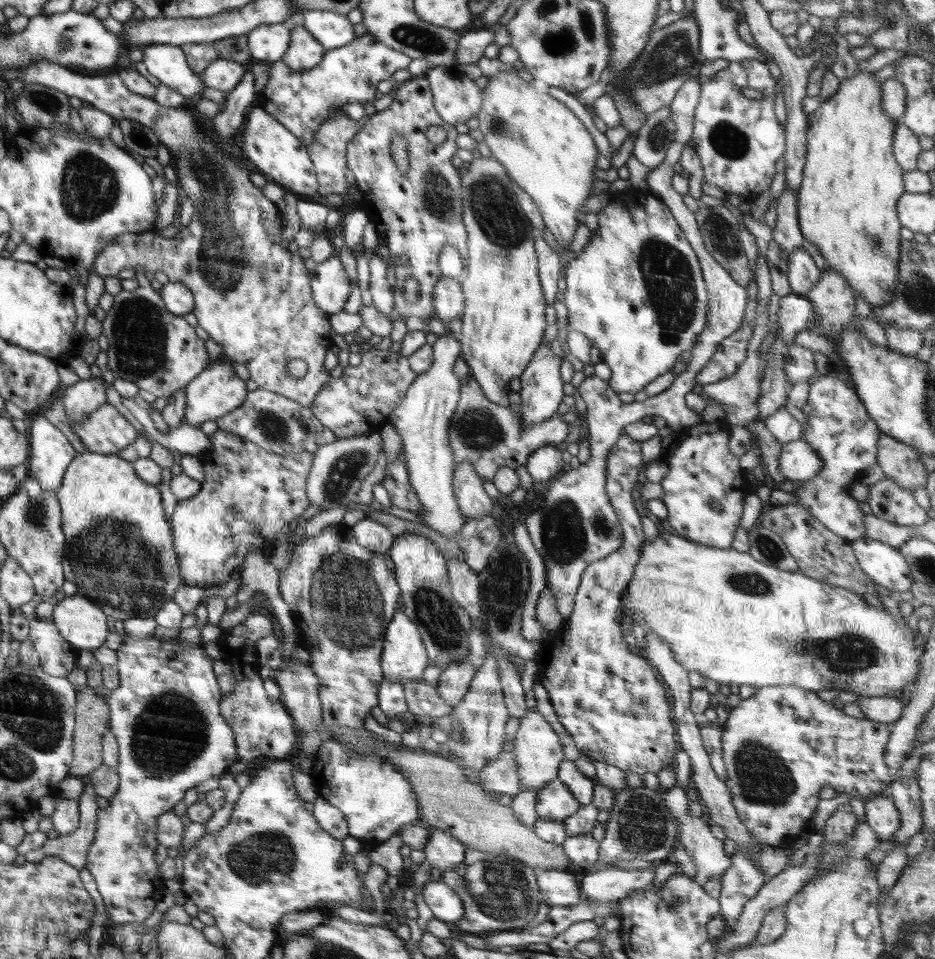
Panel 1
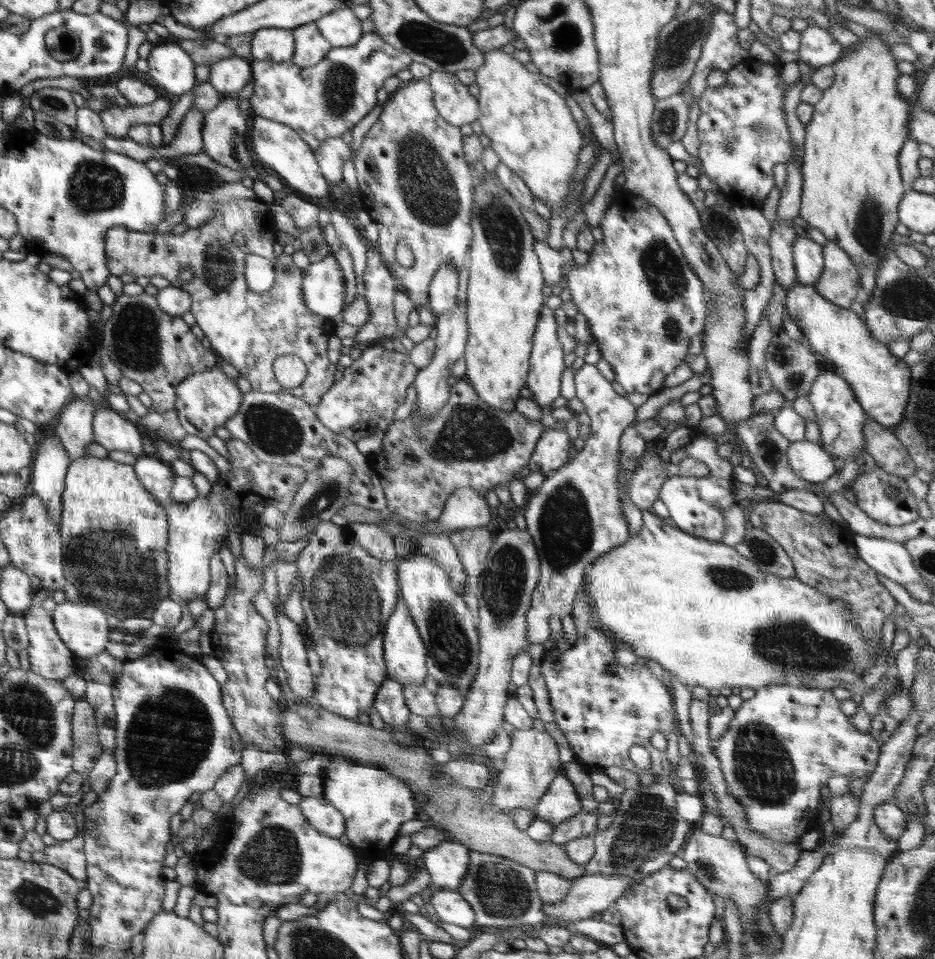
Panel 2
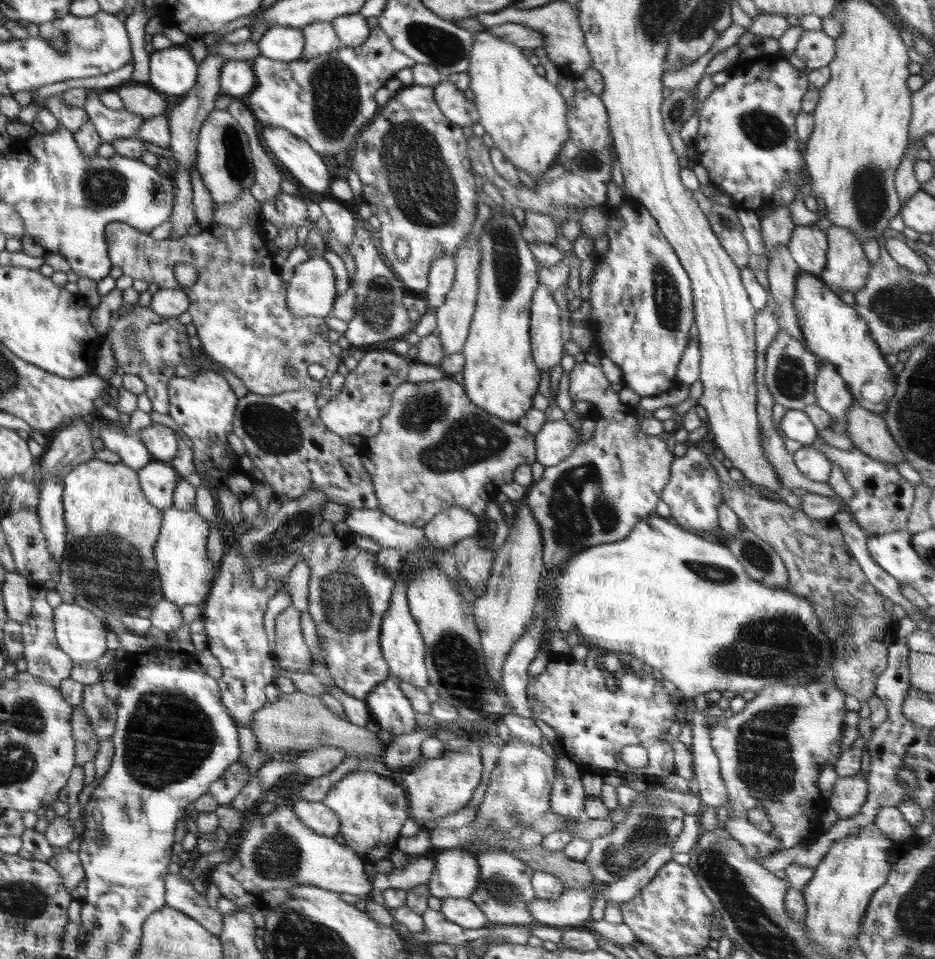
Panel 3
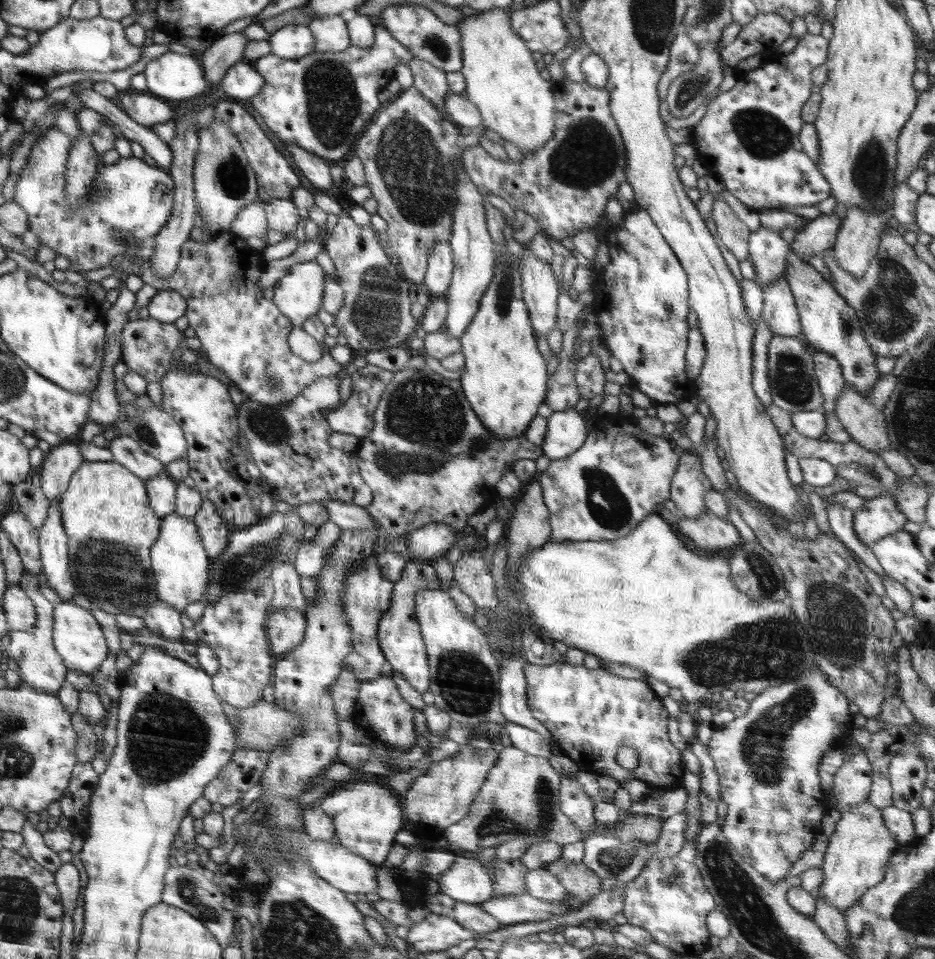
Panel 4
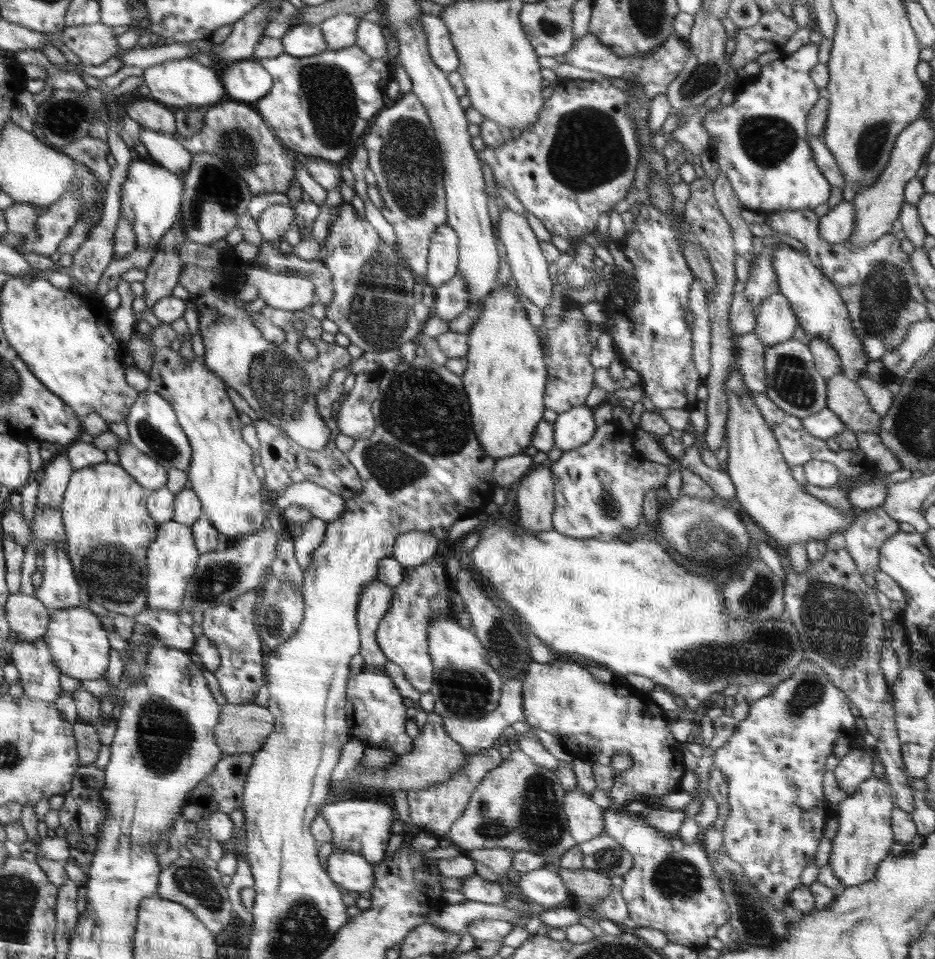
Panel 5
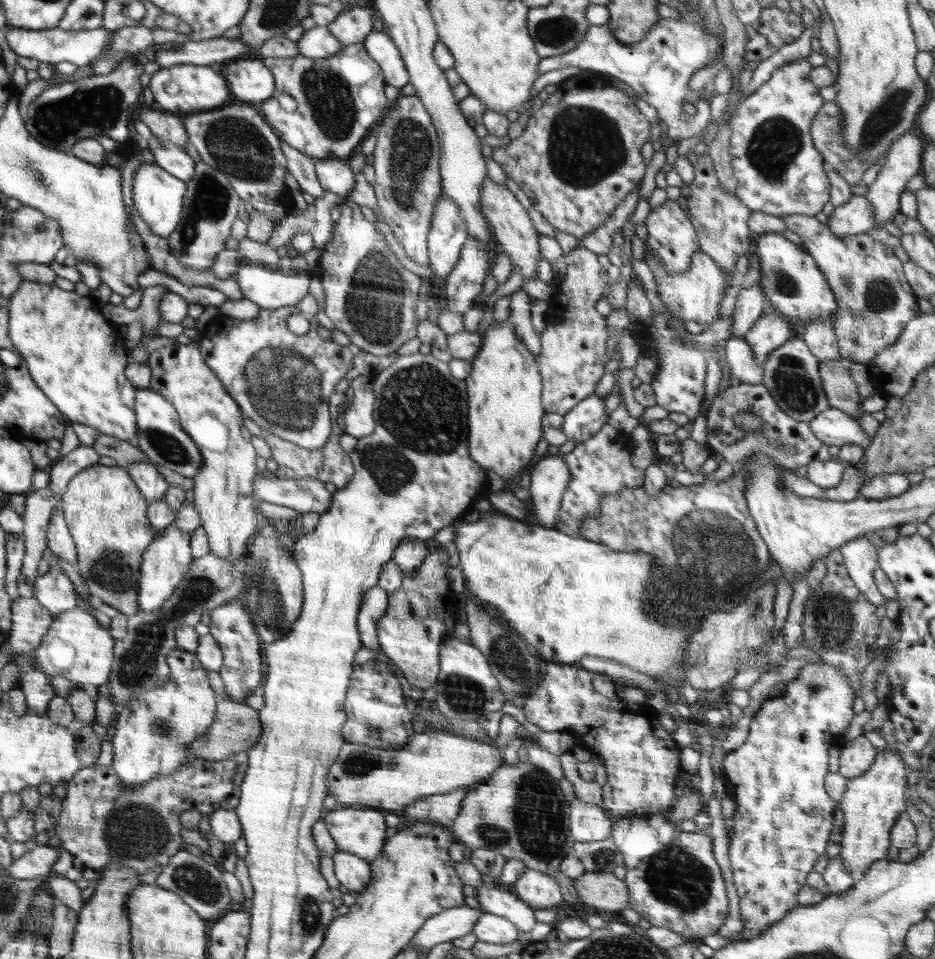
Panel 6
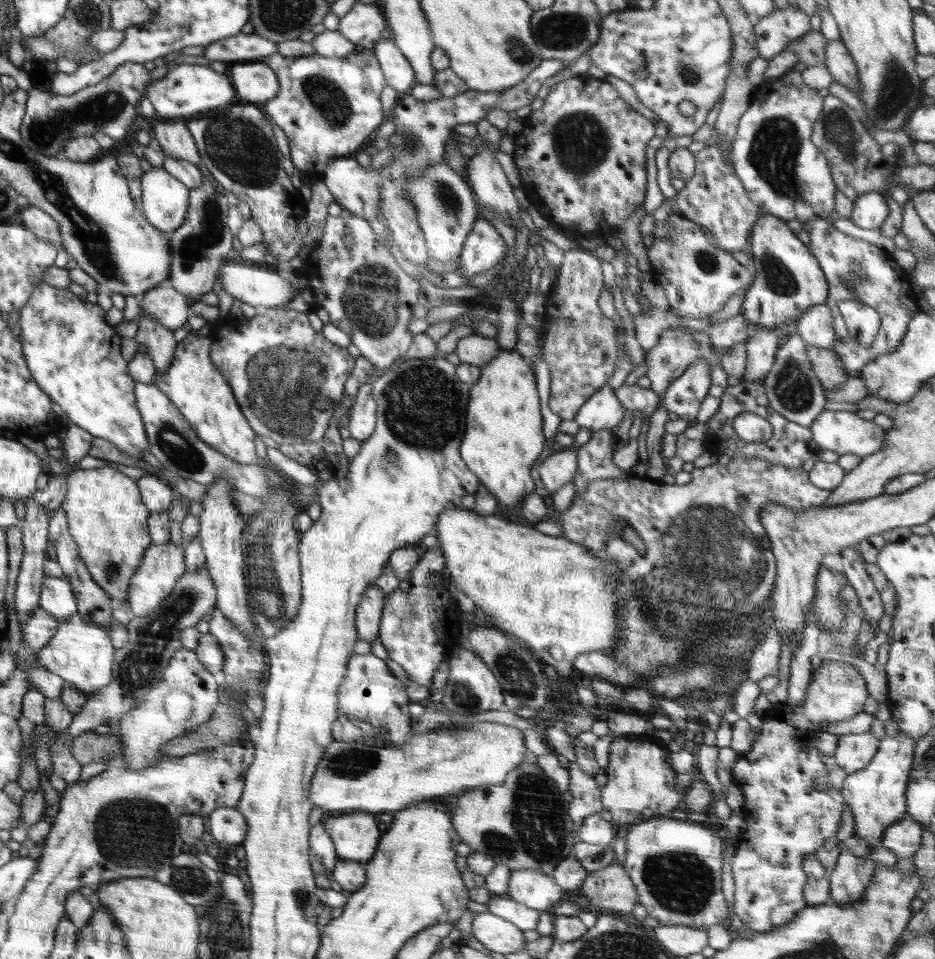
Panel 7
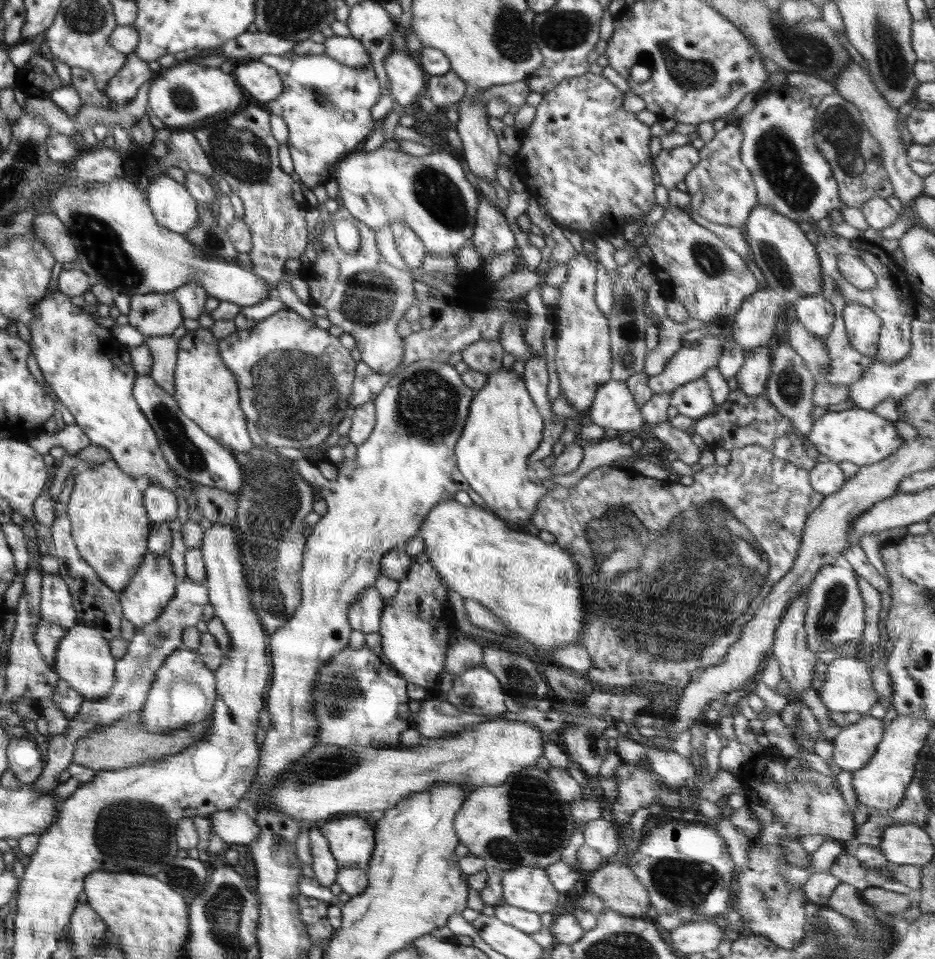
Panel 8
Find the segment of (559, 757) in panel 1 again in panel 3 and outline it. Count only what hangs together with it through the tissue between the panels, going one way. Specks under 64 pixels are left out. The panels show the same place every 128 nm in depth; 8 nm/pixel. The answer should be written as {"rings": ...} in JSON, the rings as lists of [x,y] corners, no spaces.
{"rings":[[[516,739],[507,741],[499,753],[499,758],[492,770],[490,783],[487,784],[482,802],[478,805],[477,815],[474,821],[467,826],[458,829],[444,829],[438,827],[429,831],[430,845],[432,848],[465,848],[474,850],[480,845],[480,839],[476,837],[478,827],[496,827],[498,832],[510,834],[512,829],[520,827],[520,832],[536,830],[540,836],[548,836],[556,830],[568,830],[572,838],[592,841],[598,836],[614,832],[616,823],[606,819],[578,819],[568,821],[563,816],[558,816],[549,810],[549,800],[555,779],[555,761],[550,757],[541,745],[534,746]]]}

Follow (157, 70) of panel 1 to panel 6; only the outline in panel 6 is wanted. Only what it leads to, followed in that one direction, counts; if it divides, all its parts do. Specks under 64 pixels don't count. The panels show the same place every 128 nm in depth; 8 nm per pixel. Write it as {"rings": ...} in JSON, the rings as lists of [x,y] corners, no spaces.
{"rings":[[[182,64],[170,67],[162,67],[160,70],[152,74],[150,90],[153,100],[160,104],[160,108],[164,111],[174,112],[194,112],[208,111],[208,108],[220,108],[222,102],[226,102],[226,98],[230,96],[228,84],[223,78],[223,74],[218,74],[209,66],[197,66],[192,64]]]}

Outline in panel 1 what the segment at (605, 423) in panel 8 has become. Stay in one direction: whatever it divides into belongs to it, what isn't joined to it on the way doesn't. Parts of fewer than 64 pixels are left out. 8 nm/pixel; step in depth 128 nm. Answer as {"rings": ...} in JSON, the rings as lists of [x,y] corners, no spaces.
{"rings":[[[558,445],[537,448],[532,454],[529,454],[525,467],[533,481],[550,481],[564,470],[562,452],[558,449]]]}

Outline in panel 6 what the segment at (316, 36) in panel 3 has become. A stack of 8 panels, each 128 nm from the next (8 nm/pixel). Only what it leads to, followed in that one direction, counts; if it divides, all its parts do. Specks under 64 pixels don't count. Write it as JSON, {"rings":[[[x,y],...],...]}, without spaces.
{"rings":[[[354,6],[340,12],[335,20],[327,25],[327,29],[344,47],[362,43],[366,35],[374,29],[371,11],[370,7]]]}

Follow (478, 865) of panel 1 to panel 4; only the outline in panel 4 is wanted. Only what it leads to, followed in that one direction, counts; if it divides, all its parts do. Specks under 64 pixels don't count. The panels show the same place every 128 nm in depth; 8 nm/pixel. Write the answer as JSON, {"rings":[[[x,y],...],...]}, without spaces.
{"rings":[[[495,859],[490,864],[490,869],[493,877],[490,899],[501,894],[520,894],[526,890],[525,878],[529,870],[520,859],[514,859],[512,862]]]}

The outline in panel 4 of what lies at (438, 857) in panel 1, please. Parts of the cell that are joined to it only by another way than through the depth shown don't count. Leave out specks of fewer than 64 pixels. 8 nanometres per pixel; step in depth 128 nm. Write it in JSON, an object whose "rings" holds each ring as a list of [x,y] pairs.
{"rings":[[[456,856],[452,866],[440,875],[439,892],[468,904],[490,900],[493,889],[490,871],[476,859]]]}

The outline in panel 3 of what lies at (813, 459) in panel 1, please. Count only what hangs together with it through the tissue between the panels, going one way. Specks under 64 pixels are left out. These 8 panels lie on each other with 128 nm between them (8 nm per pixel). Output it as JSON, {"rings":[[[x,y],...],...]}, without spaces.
{"rings":[[[802,445],[793,454],[793,461],[806,478],[816,482],[827,482],[834,466],[821,450],[812,445]]]}

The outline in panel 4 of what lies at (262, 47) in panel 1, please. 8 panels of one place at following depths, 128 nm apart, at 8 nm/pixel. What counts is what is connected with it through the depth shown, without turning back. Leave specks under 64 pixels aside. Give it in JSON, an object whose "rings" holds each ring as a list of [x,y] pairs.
{"rings":[[[286,25],[267,39],[272,54],[280,58],[302,58],[315,50],[312,31],[306,25]]]}

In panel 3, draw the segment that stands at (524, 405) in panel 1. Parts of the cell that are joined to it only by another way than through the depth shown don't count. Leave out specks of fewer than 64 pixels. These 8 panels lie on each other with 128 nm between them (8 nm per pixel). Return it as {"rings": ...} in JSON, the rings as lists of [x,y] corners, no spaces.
{"rings":[[[543,284],[536,287],[530,311],[532,361],[538,374],[546,374],[561,363],[563,344],[560,308]]]}

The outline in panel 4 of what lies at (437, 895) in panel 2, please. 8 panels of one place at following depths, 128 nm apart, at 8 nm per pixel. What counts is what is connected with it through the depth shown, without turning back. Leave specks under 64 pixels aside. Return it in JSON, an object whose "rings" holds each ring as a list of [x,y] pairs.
{"rings":[[[456,901],[453,904],[452,918],[462,928],[471,930],[480,936],[498,930],[503,926],[494,916],[482,910],[478,904],[468,904],[467,902]]]}

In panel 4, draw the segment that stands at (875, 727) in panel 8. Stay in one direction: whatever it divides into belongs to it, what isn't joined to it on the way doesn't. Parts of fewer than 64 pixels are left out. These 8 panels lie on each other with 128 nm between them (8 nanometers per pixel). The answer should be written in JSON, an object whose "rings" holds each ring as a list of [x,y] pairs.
{"rings":[[[864,753],[853,754],[834,775],[833,794],[840,804],[840,810],[856,806],[869,797],[871,791],[869,760]]]}

